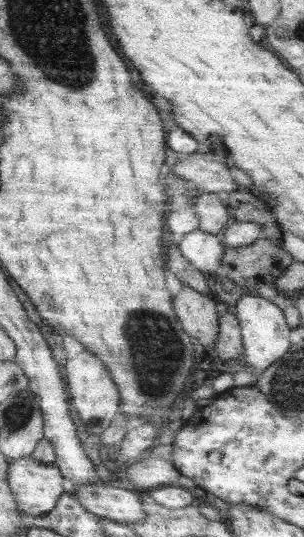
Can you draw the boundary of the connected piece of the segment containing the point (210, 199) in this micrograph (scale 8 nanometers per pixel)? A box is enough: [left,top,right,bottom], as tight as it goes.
[191,193,231,235]

